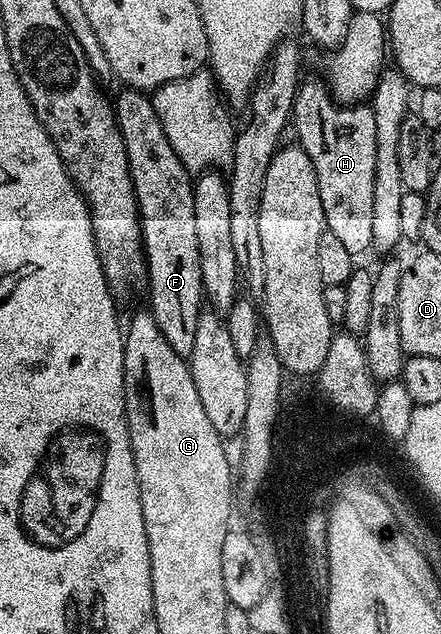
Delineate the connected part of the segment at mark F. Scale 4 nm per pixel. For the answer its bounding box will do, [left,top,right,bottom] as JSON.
[115,87,203,358]

